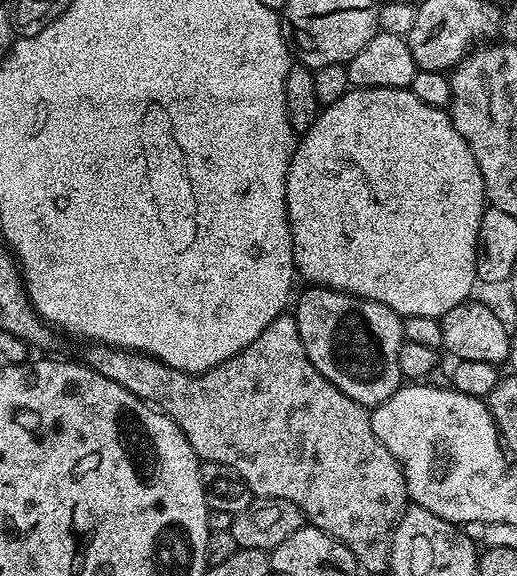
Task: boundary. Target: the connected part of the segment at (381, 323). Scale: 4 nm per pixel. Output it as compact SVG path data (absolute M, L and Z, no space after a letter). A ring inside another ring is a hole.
M327 286L306 287L307 291L298 298L293 306L293 317L297 332L301 332L301 344L313 364L336 388L345 392L362 406L374 408L380 406L393 392L399 389L401 379L397 368L397 352L401 352L403 337L403 318L394 314L385 304L377 304L368 298L358 298L355 294L346 294L340 290L331 290Z

